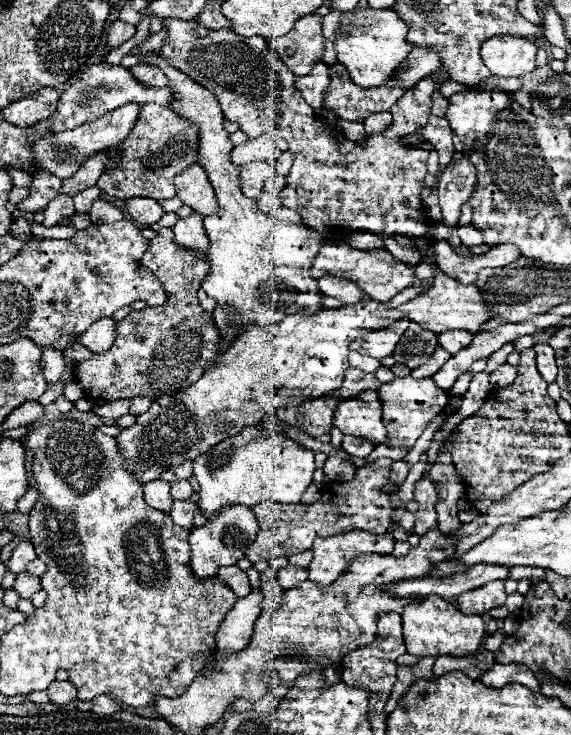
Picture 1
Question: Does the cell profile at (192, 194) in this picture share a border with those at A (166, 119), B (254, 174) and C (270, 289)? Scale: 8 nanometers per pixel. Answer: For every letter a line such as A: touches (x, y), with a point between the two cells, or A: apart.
A: touches (178, 174)
B: apart
C: touches (211, 186)

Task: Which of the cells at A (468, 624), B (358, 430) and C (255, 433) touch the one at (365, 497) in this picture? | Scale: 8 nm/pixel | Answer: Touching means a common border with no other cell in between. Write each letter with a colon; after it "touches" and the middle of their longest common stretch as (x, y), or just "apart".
A: apart
B: apart
C: touches (275, 501)

